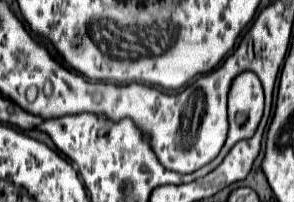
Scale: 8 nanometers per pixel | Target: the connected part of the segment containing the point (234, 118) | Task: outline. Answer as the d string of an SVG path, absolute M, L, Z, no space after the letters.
M250 70L240 72L230 86L228 92L228 138L224 148L220 150L220 154L208 164L202 166L200 170L192 172L192 180L206 176L208 172L212 172L222 160L224 156L230 152L230 148L238 142L244 140L248 136L252 136L252 132L256 130L260 118L264 112L264 92L262 92L262 84L258 80L258 76Z

